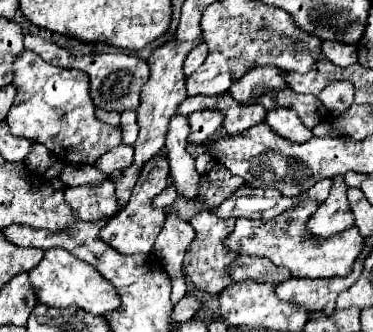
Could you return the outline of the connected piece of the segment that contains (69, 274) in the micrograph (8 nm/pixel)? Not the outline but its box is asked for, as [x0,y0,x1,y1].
[29,248,119,316]

